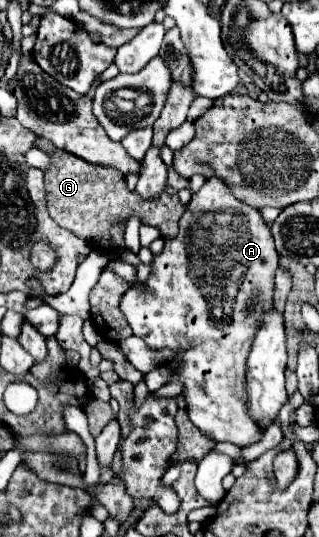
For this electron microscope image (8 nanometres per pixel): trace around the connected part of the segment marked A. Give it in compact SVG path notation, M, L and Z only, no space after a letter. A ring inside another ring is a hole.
M210 178L206 180L206 184L200 188L200 192L194 192L192 194L192 200L190 200L190 206L188 210L184 212L184 216L180 218L180 232L176 238L166 238L164 240L164 250L162 254L156 256L156 260L152 262L152 276L148 278L146 286L152 290L152 292L142 292L138 290L136 286L132 286L126 296L122 296L122 302L120 302L120 308L128 320L128 324L132 326L132 330L136 330L136 336L140 336L152 350L174 350L176 356L172 360L168 360L166 366L170 364L178 364L176 370L172 370L172 376L170 376L170 382L182 382L184 384L184 390L182 390L182 398L186 402L186 412L188 412L188 418L192 424L196 424L198 430L202 430L202 434L210 436L212 440L216 442L232 442L236 446L248 446L252 442L258 442L260 440L260 428L254 424L254 420L246 414L246 360L248 360L248 352L250 352L250 344L260 328L260 318L272 308L272 292L274 292L274 274L276 274L276 268L278 268L278 252L274 248L274 238L270 234L270 228L266 226L266 222L262 220L260 212L246 206L244 202L236 200L230 190L226 188L226 184L220 180L220 178ZM190 256L194 256L194 278L192 278L192 270L190 270Z

